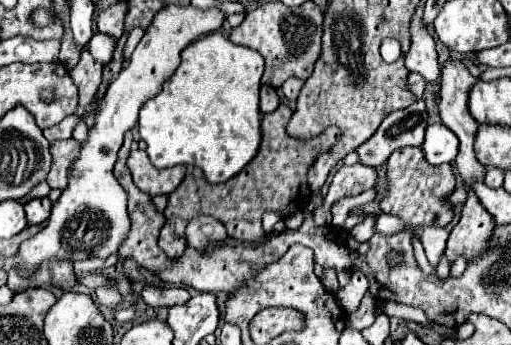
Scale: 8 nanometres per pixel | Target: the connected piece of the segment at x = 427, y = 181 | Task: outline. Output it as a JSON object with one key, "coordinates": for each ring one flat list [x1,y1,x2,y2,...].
{"coordinates":[[404,147,390,155,386,161,386,195,380,199,380,209,386,213,396,213,400,219,408,221,408,229,412,234,412,245,416,261,423,273,432,273,434,268,428,262,422,244,410,227,414,225,438,225,446,227,454,213,448,205,448,197,454,191,454,173,448,163,444,165,428,165,420,147]]}

